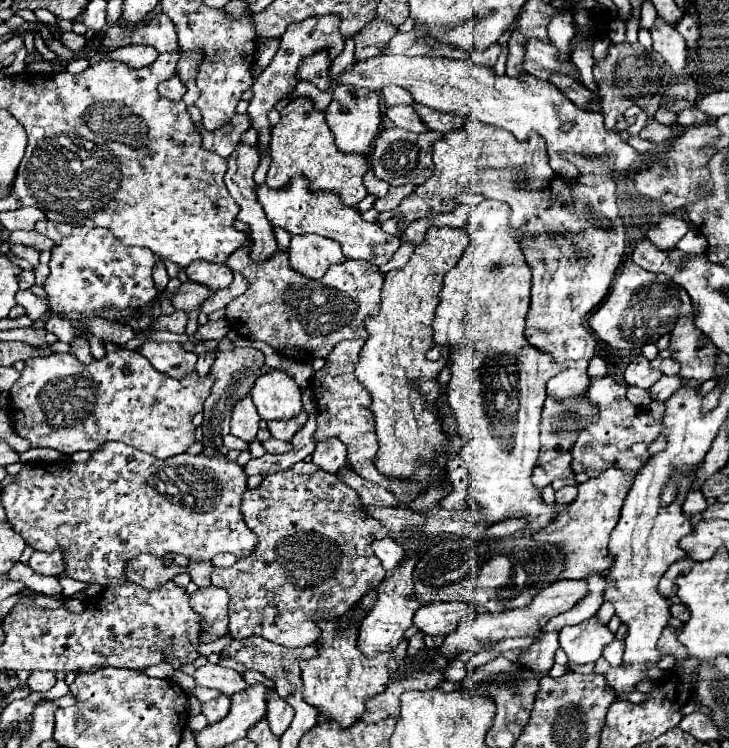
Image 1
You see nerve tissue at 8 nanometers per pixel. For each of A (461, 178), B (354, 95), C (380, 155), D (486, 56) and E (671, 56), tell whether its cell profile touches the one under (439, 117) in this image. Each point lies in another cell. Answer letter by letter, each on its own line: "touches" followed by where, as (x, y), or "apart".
A: touches (456, 129)
B: apart
C: touches (436, 131)
D: apart
E: apart

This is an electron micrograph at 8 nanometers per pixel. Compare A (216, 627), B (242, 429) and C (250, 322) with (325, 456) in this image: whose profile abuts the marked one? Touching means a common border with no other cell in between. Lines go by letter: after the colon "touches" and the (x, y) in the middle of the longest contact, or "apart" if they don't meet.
A: apart
B: apart
C: apart

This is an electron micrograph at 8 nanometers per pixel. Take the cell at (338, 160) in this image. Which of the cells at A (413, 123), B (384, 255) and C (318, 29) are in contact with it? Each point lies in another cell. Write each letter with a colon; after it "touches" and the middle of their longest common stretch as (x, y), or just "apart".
A: apart
B: touches (312, 189)
C: touches (270, 138)

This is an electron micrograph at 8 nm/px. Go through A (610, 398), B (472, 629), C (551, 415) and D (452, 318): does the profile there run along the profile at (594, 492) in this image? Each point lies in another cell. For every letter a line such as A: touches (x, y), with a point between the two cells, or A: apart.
A: touches (614, 466)
B: touches (571, 579)
C: apart
D: touches (549, 522)

